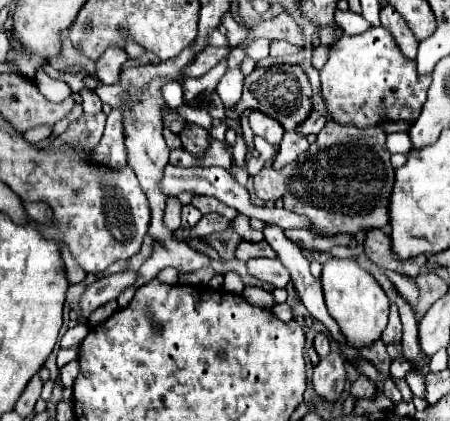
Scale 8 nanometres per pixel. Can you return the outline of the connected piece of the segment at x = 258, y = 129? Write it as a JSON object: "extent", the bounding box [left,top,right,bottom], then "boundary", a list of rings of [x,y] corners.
{"extent":[249,111,283,145],"boundary":[[[251,111],[249,125],[251,125],[255,135],[263,137],[271,145],[279,145],[281,137],[283,137],[283,127],[273,117],[267,117],[265,113],[259,113],[259,111]]]}

